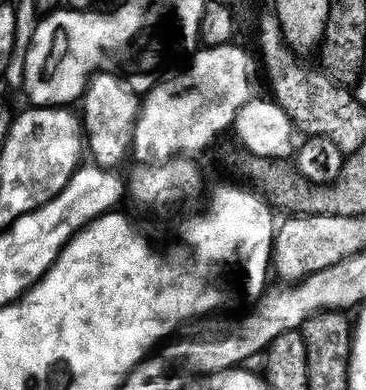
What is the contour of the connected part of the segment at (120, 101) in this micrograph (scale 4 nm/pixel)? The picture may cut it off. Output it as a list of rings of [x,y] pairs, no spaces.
[[[100,73],[87,84],[87,94],[81,100],[81,127],[85,132],[85,143],[95,154],[94,162],[104,169],[118,168],[118,163],[127,155],[127,150],[135,143],[135,124],[141,110],[140,96],[120,76]]]

